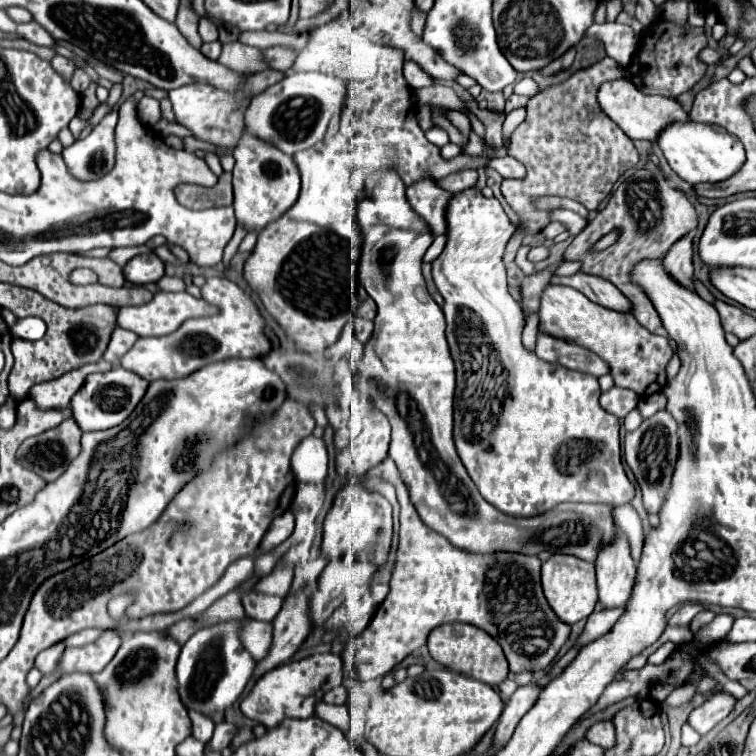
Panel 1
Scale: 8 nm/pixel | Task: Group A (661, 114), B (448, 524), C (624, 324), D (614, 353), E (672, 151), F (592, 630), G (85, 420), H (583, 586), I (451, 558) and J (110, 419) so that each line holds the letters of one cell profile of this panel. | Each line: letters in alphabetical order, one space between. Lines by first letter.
A
B
C D
E
F
G J
H
I

